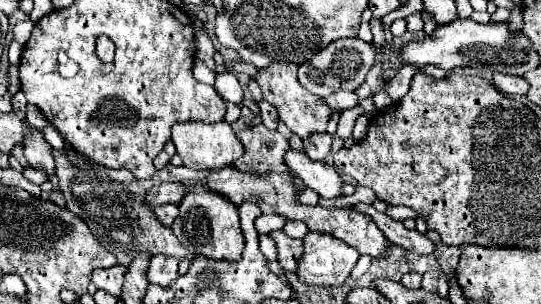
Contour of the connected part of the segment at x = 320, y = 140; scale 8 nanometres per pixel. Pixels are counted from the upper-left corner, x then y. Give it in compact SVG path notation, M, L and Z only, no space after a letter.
M313 132L309 138L303 140L303 146L305 146L305 152L313 160L323 160L329 154L329 150L331 150L331 136Z

